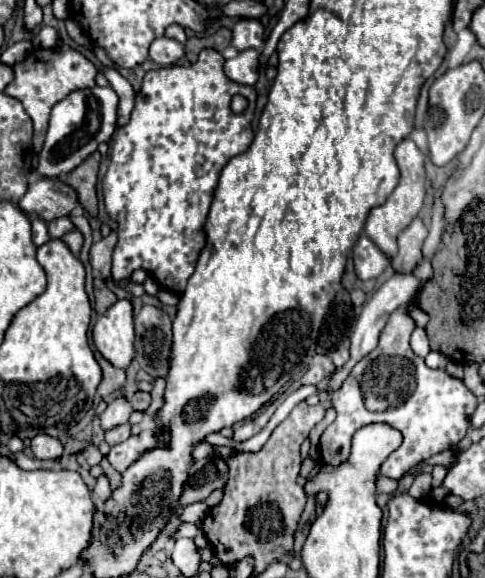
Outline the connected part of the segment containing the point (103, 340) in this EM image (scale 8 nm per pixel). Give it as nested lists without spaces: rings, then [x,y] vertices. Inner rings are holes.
[[[126,299],[116,301],[104,315],[100,315],[92,329],[92,341],[106,361],[126,369],[134,359],[132,303]]]

